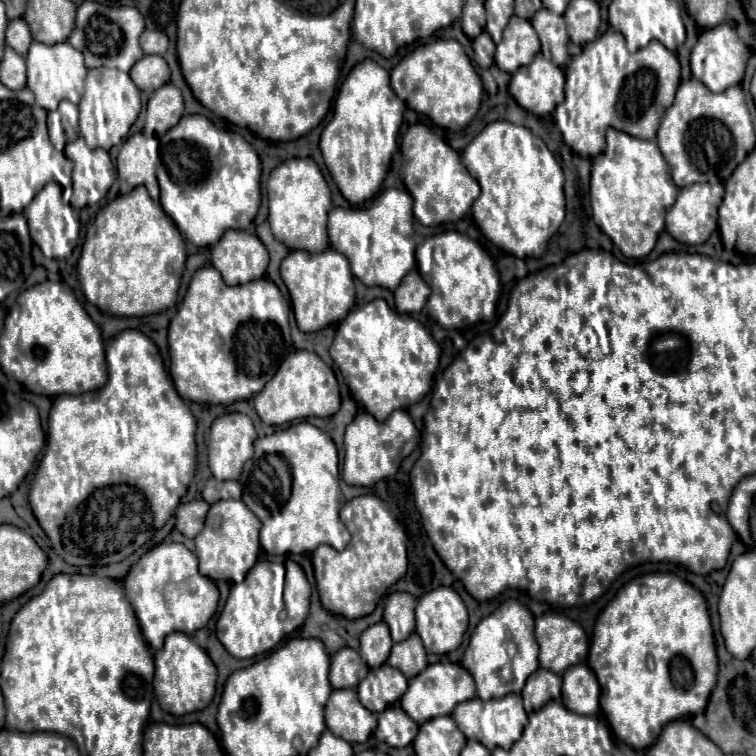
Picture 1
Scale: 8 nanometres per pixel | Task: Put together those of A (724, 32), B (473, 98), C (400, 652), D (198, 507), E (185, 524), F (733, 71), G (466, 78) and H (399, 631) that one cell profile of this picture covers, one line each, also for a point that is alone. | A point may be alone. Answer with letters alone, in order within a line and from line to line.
A F
B G
C
D E
H

